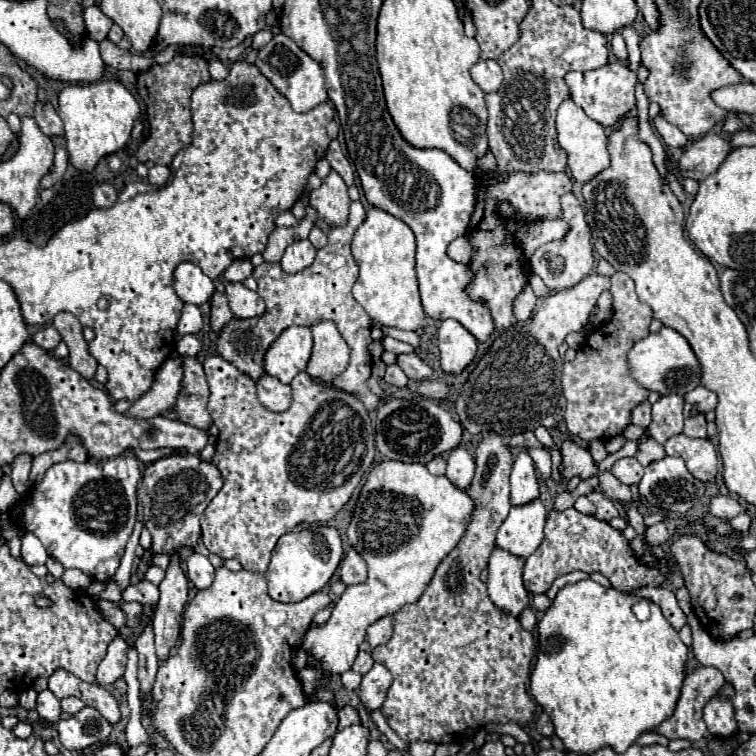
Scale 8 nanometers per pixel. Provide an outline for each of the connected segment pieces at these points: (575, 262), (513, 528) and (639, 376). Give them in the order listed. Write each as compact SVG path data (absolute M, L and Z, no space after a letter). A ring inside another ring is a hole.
M564 194L562 196L562 218L568 222L570 230L562 240L550 242L540 246L532 258L530 258L530 268L534 274L538 274L544 284L550 290L566 290L566 288L574 288L578 282L582 282L594 268L594 246L592 246L592 236L590 236L590 228L584 220L584 210L580 206L580 202L576 200L574 194Z
M540 500L514 506L496 534L496 544L514 556L528 558L542 542L546 508Z
M662 328L654 334L648 334L646 338L638 340L632 350L628 352L628 368L632 378L644 386L646 390L658 392L658 394L680 394L694 390L700 384L700 364L684 336L680 336L672 328Z

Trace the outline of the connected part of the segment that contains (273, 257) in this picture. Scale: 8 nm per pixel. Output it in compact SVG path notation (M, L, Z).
M306 206L306 216L298 222L298 226L292 226L292 228L274 228L274 232L268 238L266 250L262 252L262 258L266 262L280 262L286 246L292 244L294 240L308 238L310 230L316 226L316 222L318 222L318 212L314 208L310 208L310 206Z

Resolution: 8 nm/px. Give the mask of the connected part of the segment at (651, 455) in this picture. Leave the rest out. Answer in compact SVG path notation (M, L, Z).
M646 438L644 442L640 442L638 446L638 452L636 452L636 460L642 464L642 466L648 466L650 462L656 462L656 460L662 460L666 456L664 452L664 446L658 444L656 440L652 438Z

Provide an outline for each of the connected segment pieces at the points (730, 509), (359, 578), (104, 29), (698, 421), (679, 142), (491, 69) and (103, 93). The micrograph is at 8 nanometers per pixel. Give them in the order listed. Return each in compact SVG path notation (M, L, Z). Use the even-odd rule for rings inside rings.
M714 496L712 500L710 500L710 506L708 506L710 510L710 514L714 516L714 518L720 518L720 520L730 520L730 518L734 518L736 514L740 514L742 512L742 506L734 500L734 498L730 498L730 496Z
M350 548L344 556L344 560L340 562L340 576L346 586L362 584L366 580L366 562L354 548Z
M88 6L84 10L84 22L86 22L86 36L96 42L104 40L110 32L110 26L114 24L106 14L102 14L98 6Z
M702 414L686 418L684 422L684 434L690 438L706 438L706 420Z
M654 116L652 118L652 126L656 128L656 132L662 136L662 140L670 148L682 148L688 142L688 138L676 126L672 126L670 122L666 122L662 116Z
M478 60L472 70L472 80L484 90L484 92L496 92L502 84L502 70L496 60Z
M118 80L69 84L59 93L58 104L58 113L64 122L70 164L80 172L92 172L100 158L124 148L130 138L134 120L140 114L138 100Z

